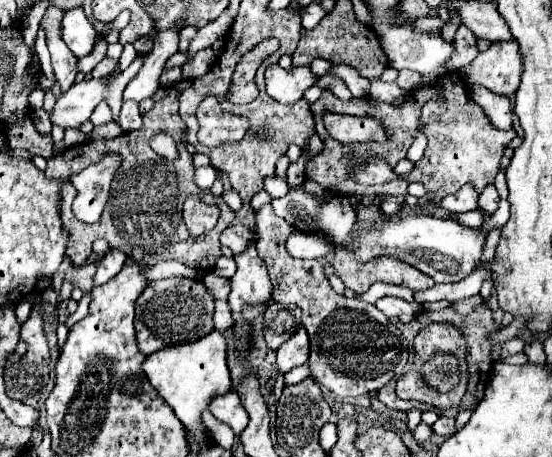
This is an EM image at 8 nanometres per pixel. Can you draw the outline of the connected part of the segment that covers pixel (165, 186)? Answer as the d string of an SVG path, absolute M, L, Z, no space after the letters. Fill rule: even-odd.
M171 92L143 116L143 126L139 130L125 132L125 134L121 134L117 138L109 138L109 140L87 140L79 146L67 148L67 150L63 150L63 152L59 152L47 160L45 174L51 178L65 178L69 174L75 174L75 172L81 172L83 168L87 168L105 150L113 150L113 152L123 156L123 164L121 164L121 168L115 176L115 182L113 182L111 198L103 210L101 222L97 222L97 224L85 224L73 216L72 204L77 191L69 182L63 182L61 218L63 218L63 226L71 234L69 246L67 246L67 256L73 260L75 266L81 266L91 256L91 244L97 238L105 238L109 242L109 248L123 250L129 260L135 260L135 264L141 264L141 266L155 266L161 260L171 260L173 258L173 252L171 252L173 246L189 246L189 248L185 248L185 254L179 256L179 260L185 266L197 268L201 272L213 272L215 270L215 262L221 256L219 234L221 234L221 230L225 230L231 224L231 220L235 218L235 212L225 204L221 195L214 197L210 189L201 190L195 184L191 154L179 142L179 136L181 136L185 124L181 120L177 108L179 108L179 92ZM159 132L171 134L177 140L179 158L167 160L167 158L163 158L151 150L149 138L153 134L159 134ZM189 194L199 194L203 202L217 204L220 209L217 226L209 234L203 234L199 238L191 238L187 234L187 226L185 226L183 214L181 214L183 202Z

